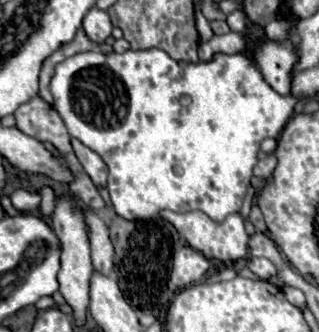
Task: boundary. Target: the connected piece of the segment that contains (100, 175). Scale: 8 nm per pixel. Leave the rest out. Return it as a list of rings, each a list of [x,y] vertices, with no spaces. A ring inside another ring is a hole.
[[[72,139],[72,149],[80,161],[80,165],[84,167],[84,171],[88,173],[88,177],[94,181],[94,185],[106,185],[106,177],[108,177],[108,167],[102,161],[102,157],[98,153],[94,153],[92,149],[88,149],[84,143],[80,143],[78,139]]]

